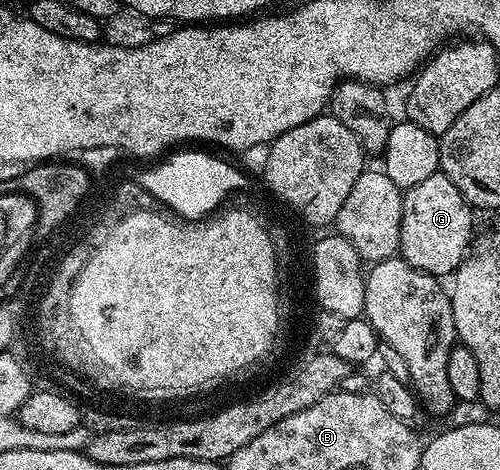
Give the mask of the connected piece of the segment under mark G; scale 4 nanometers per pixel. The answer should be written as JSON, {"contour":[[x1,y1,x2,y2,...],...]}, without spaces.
{"contour":[[441,172,428,176,428,180,405,191,402,203,404,212,398,245,400,257,425,274,453,275,459,264,467,258,476,234,475,211,470,203,464,200,456,184,452,184,452,180,448,180,448,176]]}

